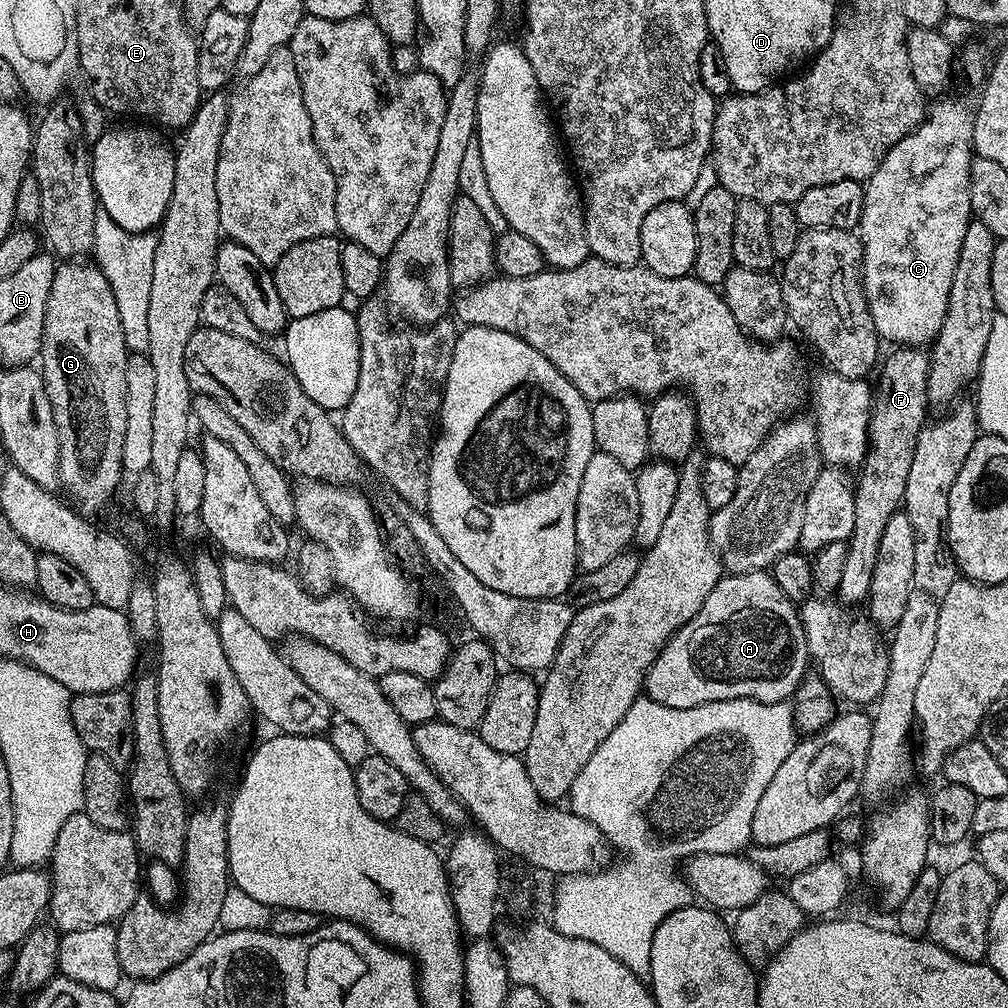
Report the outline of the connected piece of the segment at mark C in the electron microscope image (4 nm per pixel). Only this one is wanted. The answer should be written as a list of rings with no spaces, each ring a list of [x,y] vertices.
[[[952,94],[945,95],[936,105],[929,107],[924,123],[920,124],[902,142],[898,142],[888,151],[886,158],[874,170],[874,174],[864,184],[864,205],[862,206],[862,218],[858,225],[858,235],[864,247],[864,293],[870,310],[870,318],[874,318],[876,333],[881,341],[892,346],[928,346],[935,341],[936,335],[942,330],[942,322],[946,322],[946,310],[950,302],[950,286],[954,282],[954,269],[958,266],[958,250],[962,250],[962,237],[966,234],[966,226],[974,218],[972,203],[970,202],[970,174],[972,173],[972,161],[974,149],[974,122],[976,113],[973,105],[964,100],[955,100]]]

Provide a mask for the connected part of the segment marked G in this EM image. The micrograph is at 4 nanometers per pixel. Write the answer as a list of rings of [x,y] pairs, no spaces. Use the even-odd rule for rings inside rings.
[[[68,258],[57,263],[54,282],[50,286],[50,294],[46,298],[46,318],[44,319],[44,337],[38,357],[38,368],[44,378],[46,394],[50,398],[50,406],[54,410],[54,426],[58,426],[58,454],[60,455],[59,487],[65,488],[72,497],[71,503],[81,513],[100,512],[112,500],[116,487],[120,484],[120,476],[125,475],[122,462],[122,442],[126,435],[126,362],[129,358],[128,343],[122,330],[122,318],[118,318],[118,302],[114,298],[114,290],[110,282],[106,282],[106,274],[95,263],[84,258]]]

